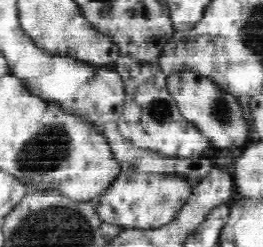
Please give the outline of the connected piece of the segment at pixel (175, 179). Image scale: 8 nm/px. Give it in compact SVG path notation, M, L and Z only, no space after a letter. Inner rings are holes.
M121 172L115 182L102 194L98 211L103 220L111 224L122 224L133 229L148 231L159 228L172 220L193 192L190 176L186 172Z

